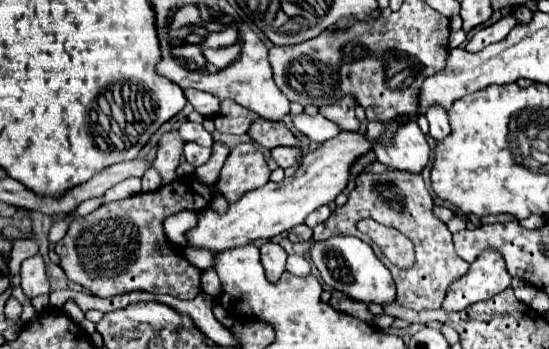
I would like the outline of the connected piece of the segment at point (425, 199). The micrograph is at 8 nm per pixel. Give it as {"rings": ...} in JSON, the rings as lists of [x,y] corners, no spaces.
{"rings":[[[382,163],[368,165],[356,179],[356,189],[350,193],[348,203],[336,213],[330,215],[326,223],[314,227],[314,239],[328,239],[330,235],[358,235],[356,221],[364,217],[372,217],[374,221],[394,227],[404,233],[416,249],[416,261],[408,269],[400,269],[392,265],[382,253],[376,249],[376,257],[390,269],[396,283],[396,301],[408,309],[438,309],[446,297],[446,289],[450,283],[460,279],[468,271],[468,263],[460,259],[452,247],[452,233],[448,227],[432,213],[432,197],[424,185],[422,175],[406,175],[402,171],[390,171],[382,167]]]}

